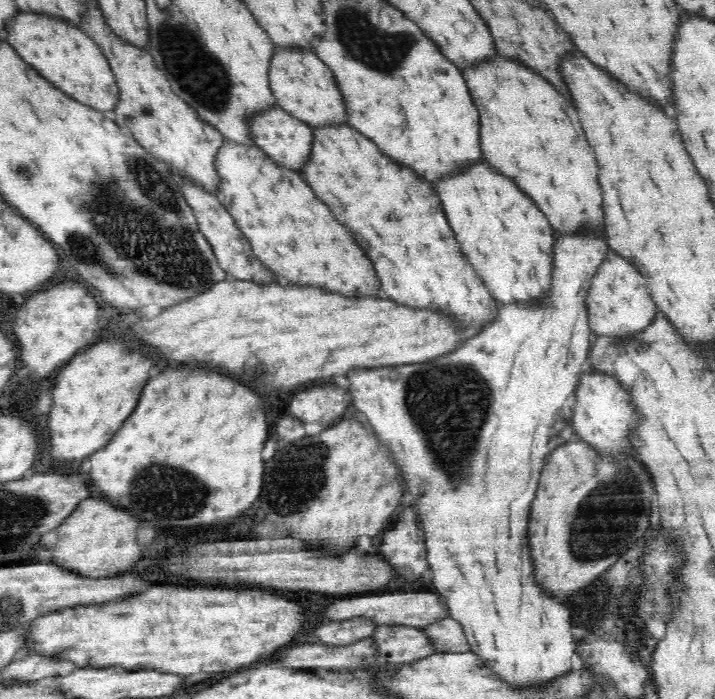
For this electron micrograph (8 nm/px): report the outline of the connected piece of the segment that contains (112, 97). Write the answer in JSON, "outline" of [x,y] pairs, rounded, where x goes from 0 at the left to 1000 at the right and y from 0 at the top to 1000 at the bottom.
{"outline":[[[28,20],[28,31],[17,40],[11,60],[22,69],[25,80],[42,92],[59,112],[64,112],[78,129],[90,132],[101,143],[131,155],[134,160],[159,160],[168,149],[168,130],[152,86],[140,69],[115,43],[73,31],[70,26],[53,26],[48,20]]]}

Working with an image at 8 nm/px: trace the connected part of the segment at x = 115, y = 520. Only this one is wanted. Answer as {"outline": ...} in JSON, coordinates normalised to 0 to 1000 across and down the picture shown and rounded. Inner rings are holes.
{"outline":[[[131,712],[113,715],[106,730],[78,755],[81,778],[73,790],[73,801],[81,813],[90,810],[87,815],[109,818],[120,827],[137,830],[171,821],[196,798],[196,784],[187,775],[190,747],[171,730],[162,730],[151,721],[145,715]]]}

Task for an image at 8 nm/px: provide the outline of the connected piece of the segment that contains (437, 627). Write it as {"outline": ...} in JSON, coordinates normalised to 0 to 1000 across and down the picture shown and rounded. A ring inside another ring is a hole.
{"outline":[[[629,880],[587,898],[607,934],[646,934],[656,931],[649,903]]]}

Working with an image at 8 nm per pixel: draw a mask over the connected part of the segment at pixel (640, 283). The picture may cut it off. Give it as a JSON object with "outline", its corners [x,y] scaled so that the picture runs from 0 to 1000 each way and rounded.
{"outline":[[[852,356],[829,395],[821,425],[818,426],[824,471],[838,484],[878,486],[906,466],[917,455],[917,435],[912,432],[903,403],[897,389],[874,369]]]}

